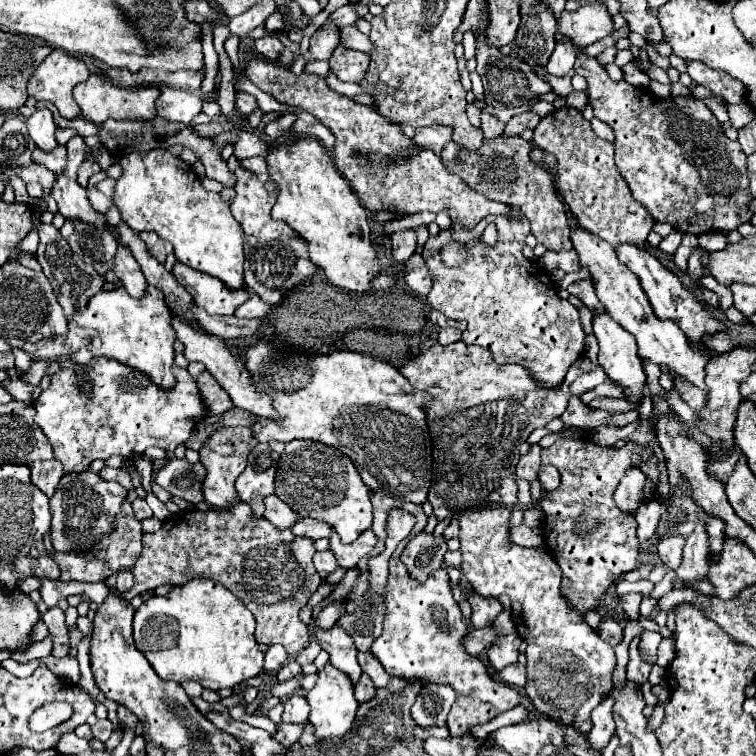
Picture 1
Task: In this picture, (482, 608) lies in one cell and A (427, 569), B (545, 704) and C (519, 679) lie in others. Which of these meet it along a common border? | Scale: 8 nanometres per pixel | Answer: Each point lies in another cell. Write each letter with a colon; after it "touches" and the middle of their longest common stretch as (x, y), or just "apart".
A: apart
B: touches (483, 595)
C: apart

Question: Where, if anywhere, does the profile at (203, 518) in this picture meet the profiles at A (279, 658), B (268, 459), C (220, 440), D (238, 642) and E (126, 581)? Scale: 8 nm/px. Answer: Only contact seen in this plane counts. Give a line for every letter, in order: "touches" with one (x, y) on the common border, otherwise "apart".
A: touches (282, 647)
B: touches (250, 509)
C: touches (225, 508)
D: touches (233, 594)
E: touches (134, 581)

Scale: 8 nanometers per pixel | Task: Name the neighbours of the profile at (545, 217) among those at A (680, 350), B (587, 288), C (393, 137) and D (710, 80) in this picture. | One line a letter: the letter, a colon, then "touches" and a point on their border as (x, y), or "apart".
A: touches (570, 239)
B: apart
C: touches (468, 186)
D: apart

